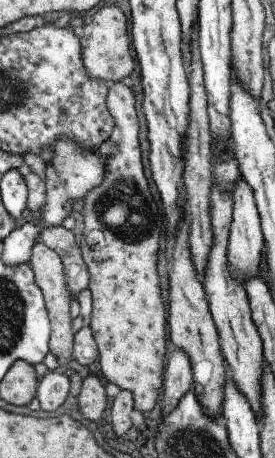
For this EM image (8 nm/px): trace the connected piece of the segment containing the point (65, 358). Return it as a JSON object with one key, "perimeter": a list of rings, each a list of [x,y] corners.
{"perimeter":[[[37,241],[31,249],[28,265],[34,274],[35,284],[42,292],[44,305],[47,311],[47,316],[50,324],[50,333],[48,338],[48,352],[55,356],[58,364],[58,369],[66,368],[67,363],[72,358],[72,338],[74,332],[71,331],[71,316],[69,316],[69,304],[74,299],[70,290],[67,288],[62,262],[59,255],[47,248],[43,243]]]}

